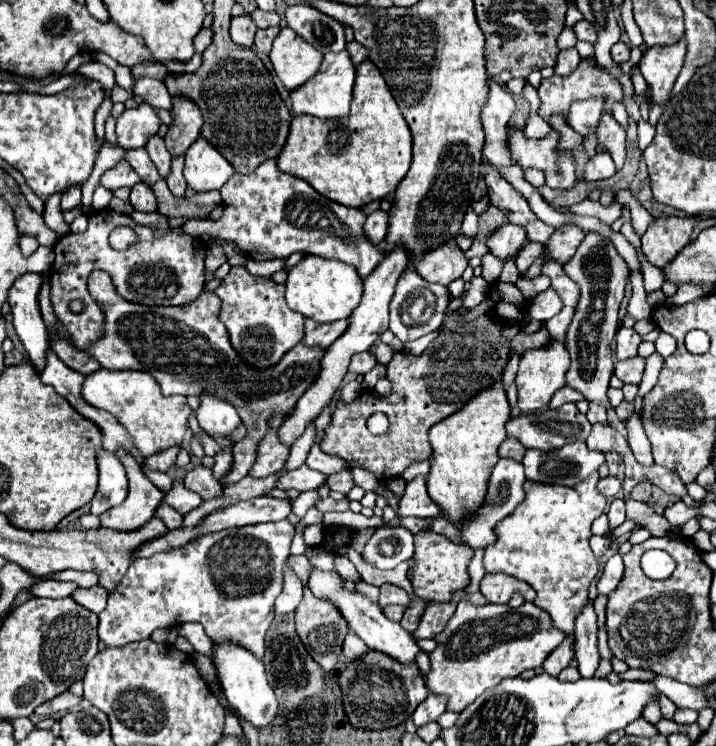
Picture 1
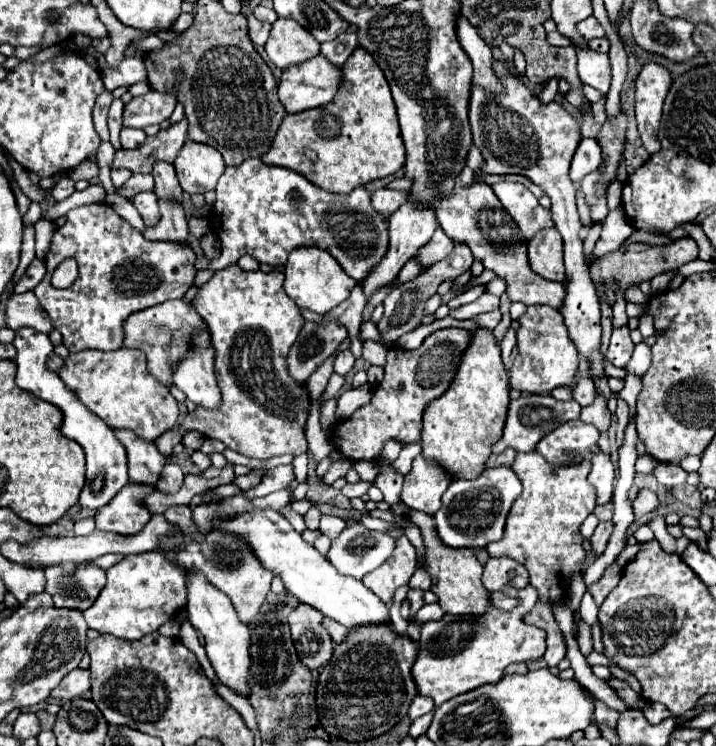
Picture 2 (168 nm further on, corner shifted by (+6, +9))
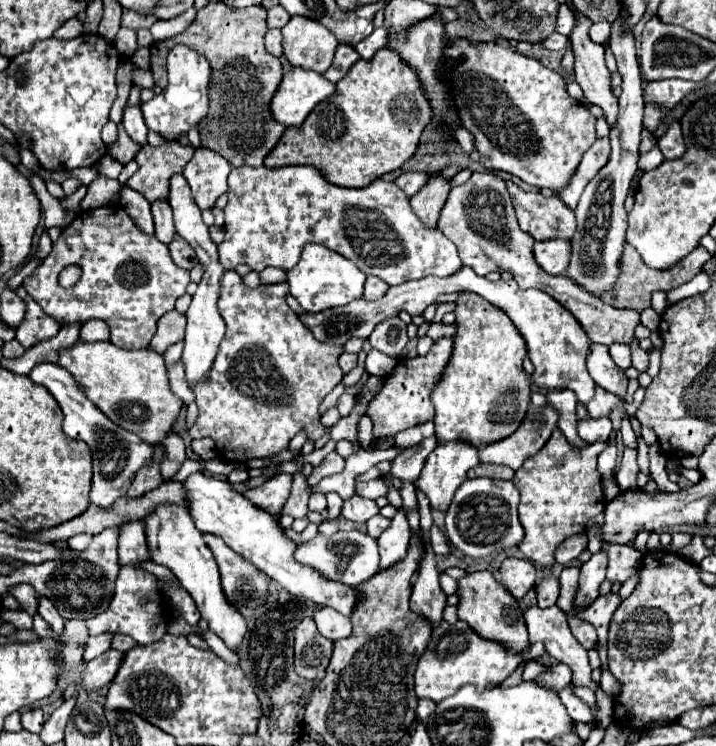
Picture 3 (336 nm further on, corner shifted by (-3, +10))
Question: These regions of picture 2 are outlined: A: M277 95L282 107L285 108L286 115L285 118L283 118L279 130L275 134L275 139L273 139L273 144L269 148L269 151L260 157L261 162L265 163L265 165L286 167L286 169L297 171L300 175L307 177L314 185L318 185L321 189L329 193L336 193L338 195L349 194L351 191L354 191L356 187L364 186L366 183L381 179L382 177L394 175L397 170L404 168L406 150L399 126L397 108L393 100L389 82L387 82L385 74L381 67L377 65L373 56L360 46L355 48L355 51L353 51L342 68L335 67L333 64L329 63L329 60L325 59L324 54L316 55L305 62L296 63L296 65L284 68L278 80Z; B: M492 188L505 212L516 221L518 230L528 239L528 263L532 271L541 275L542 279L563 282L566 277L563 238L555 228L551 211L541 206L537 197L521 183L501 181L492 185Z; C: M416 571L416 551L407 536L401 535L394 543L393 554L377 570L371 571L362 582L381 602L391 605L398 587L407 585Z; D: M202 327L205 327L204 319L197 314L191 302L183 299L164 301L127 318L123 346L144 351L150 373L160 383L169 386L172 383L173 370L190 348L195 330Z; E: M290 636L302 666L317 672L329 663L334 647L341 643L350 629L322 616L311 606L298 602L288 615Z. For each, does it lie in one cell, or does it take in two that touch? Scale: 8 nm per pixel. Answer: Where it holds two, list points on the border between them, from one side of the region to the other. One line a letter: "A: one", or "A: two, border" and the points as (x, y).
A: two, border (341, 68), (338, 89), (329, 102), (299, 112), (286, 114)
B: two, border (554, 228), (539, 230), (528, 239)
C: one
D: one
E: two, border (323, 616), (320, 624), (335, 644)

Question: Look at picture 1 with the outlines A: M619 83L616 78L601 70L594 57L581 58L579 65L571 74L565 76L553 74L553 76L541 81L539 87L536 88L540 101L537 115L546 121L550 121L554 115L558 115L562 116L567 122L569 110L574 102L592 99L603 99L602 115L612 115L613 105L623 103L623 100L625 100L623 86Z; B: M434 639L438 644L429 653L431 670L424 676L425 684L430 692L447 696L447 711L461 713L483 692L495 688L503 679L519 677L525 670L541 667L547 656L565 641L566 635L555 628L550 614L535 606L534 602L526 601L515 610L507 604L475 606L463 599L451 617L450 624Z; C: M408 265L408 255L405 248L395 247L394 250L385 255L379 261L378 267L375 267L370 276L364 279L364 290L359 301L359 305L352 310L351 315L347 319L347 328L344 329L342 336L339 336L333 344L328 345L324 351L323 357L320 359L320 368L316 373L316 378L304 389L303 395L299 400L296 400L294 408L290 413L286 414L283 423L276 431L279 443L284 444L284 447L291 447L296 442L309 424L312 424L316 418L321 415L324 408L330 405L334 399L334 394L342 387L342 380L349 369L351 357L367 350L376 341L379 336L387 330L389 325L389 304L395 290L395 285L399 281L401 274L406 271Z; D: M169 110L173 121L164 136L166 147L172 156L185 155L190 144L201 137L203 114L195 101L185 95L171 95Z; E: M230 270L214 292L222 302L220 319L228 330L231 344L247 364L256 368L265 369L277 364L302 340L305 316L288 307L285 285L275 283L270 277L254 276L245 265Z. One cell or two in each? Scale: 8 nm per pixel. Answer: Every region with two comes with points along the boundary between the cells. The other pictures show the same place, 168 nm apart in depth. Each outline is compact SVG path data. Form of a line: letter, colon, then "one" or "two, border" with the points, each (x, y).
A: one
B: one
C: one
D: one
E: one

